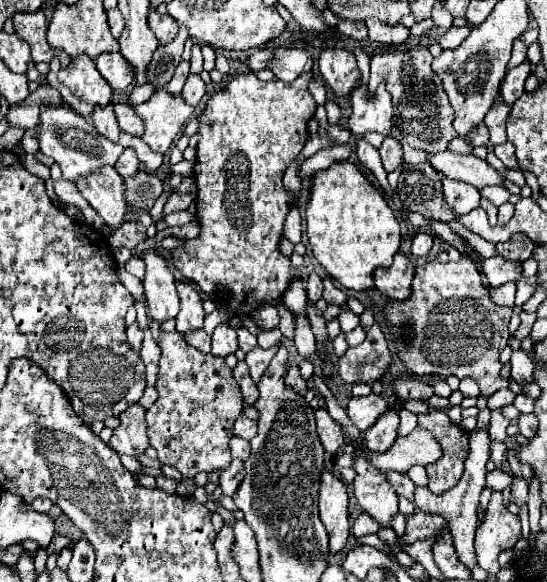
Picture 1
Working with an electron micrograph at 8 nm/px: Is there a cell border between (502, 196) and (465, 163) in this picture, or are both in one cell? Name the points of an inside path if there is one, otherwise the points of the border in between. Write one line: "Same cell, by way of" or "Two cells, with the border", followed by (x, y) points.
Two cells, with the border (480, 191), (481, 189), (484, 189), (486, 186), (503, 185)

